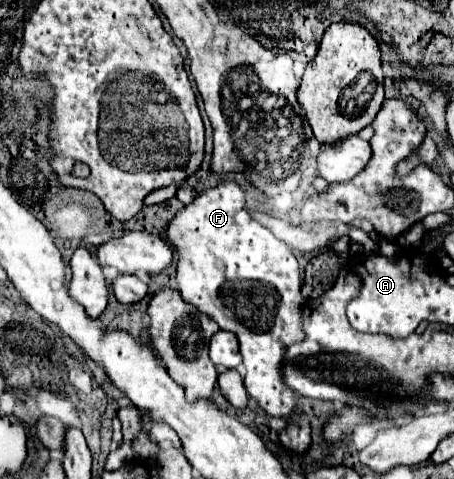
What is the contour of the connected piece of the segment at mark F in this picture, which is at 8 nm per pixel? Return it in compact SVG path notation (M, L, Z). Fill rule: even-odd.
M223 179L217 187L203 191L191 205L185 205L185 209L169 223L167 235L179 255L177 283L183 301L195 305L199 313L207 315L221 329L237 335L245 367L243 381L249 397L255 399L267 415L291 419L297 409L297 393L283 383L283 355L291 343L299 343L299 339L303 339L303 281L299 263L291 249L249 215L243 191L233 179Z

